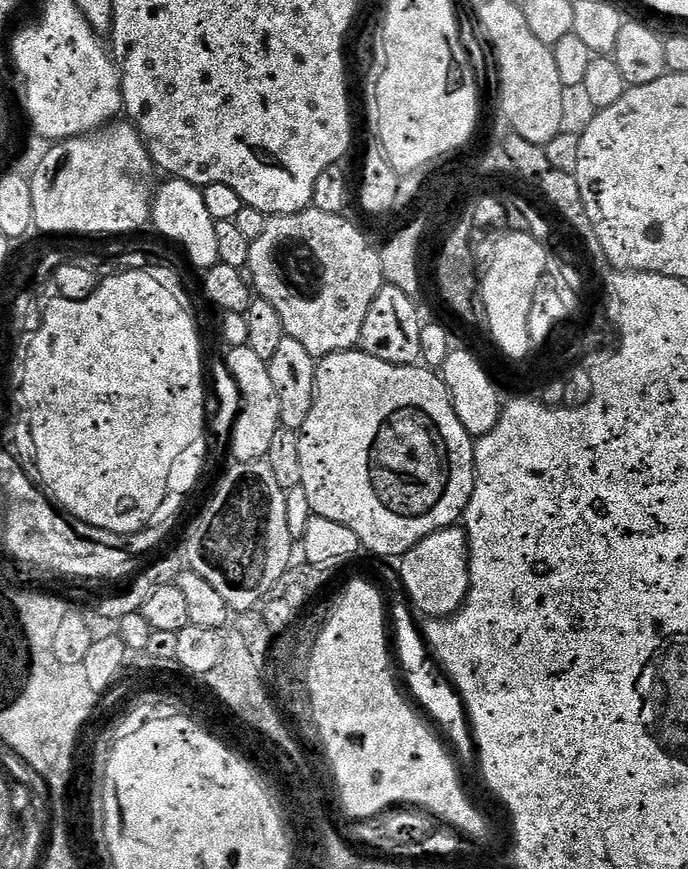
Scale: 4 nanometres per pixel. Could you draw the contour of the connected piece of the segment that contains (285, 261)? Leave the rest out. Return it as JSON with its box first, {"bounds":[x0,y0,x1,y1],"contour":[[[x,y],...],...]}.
{"bounds":[246,207,386,358],"contour":[[[313,207],[307,208],[304,212],[295,212],[285,216],[270,216],[264,221],[262,234],[258,234],[258,238],[250,243],[246,272],[250,277],[251,287],[258,293],[259,299],[270,302],[270,306],[274,306],[274,310],[278,310],[278,318],[282,318],[282,326],[287,339],[302,342],[302,346],[306,346],[306,350],[313,358],[323,358],[335,352],[351,352],[359,345],[360,335],[362,334],[362,322],[366,322],[366,310],[370,310],[370,302],[374,302],[374,298],[386,284],[378,248],[375,248],[364,237],[363,230],[354,221],[347,220],[346,217],[347,215],[344,214],[326,214],[322,210]]]}

